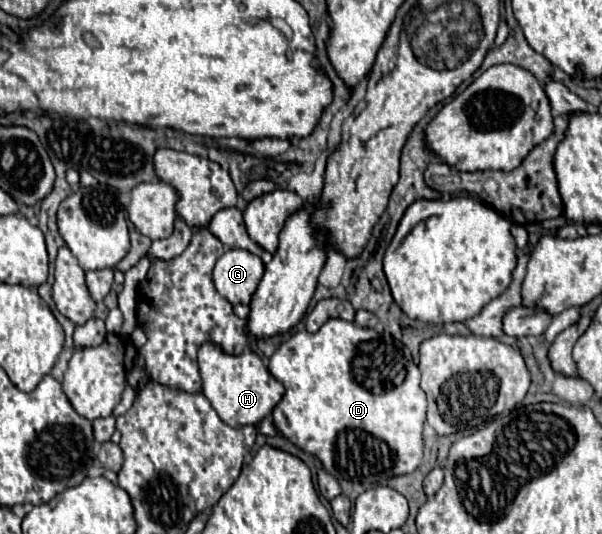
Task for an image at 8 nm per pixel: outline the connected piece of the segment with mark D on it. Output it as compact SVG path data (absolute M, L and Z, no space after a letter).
M330 319L318 333L300 331L284 341L270 357L268 371L286 389L282 401L274 407L276 429L294 445L318 457L326 471L336 479L368 487L374 483L382 485L390 477L418 469L424 449L422 427L428 403L420 389L420 371L412 363L410 349L400 341L394 341L386 333L358 327L350 321Z

